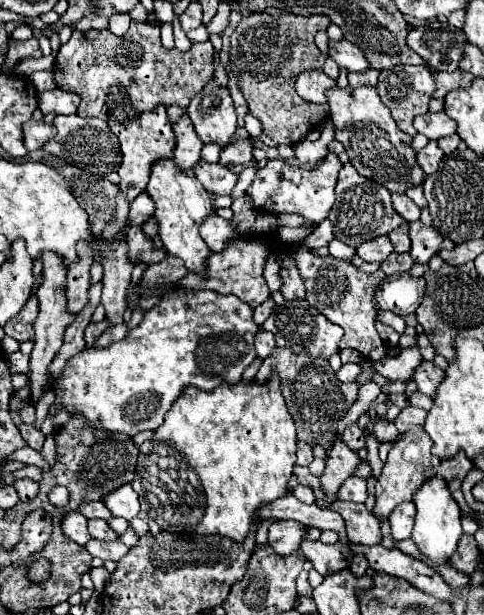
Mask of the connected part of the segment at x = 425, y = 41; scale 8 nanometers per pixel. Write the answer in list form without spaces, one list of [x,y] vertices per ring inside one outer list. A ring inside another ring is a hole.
[[[432,21],[408,33],[406,43],[436,71],[458,69],[464,57],[466,33],[450,23]]]

